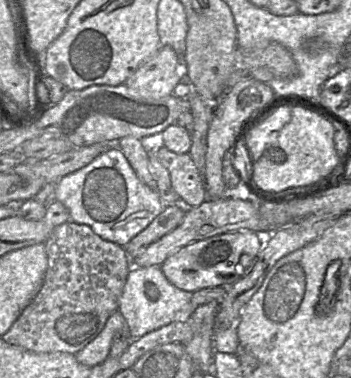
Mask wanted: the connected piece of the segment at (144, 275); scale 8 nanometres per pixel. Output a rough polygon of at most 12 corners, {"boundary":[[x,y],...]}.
{"boundary":[[132,267],[118,307],[130,340],[178,321],[193,292]]}

